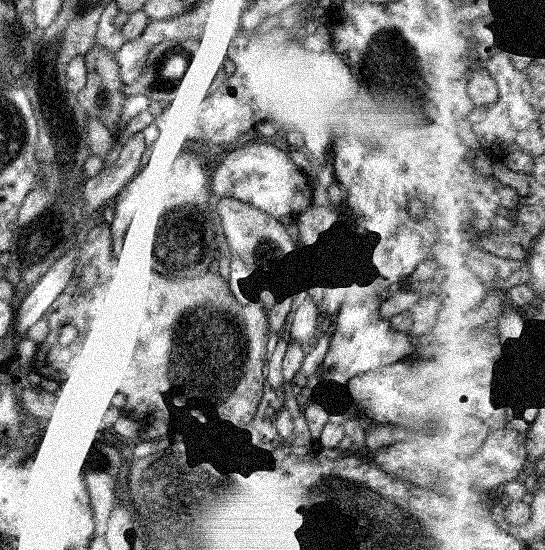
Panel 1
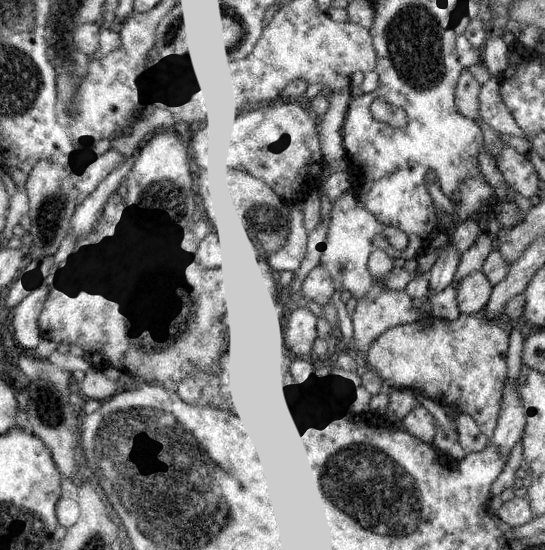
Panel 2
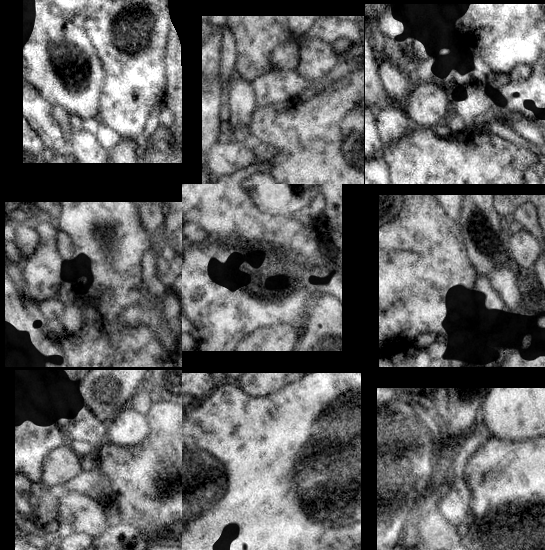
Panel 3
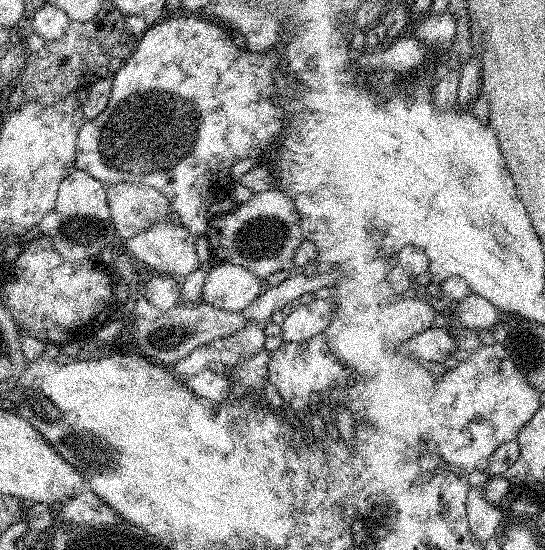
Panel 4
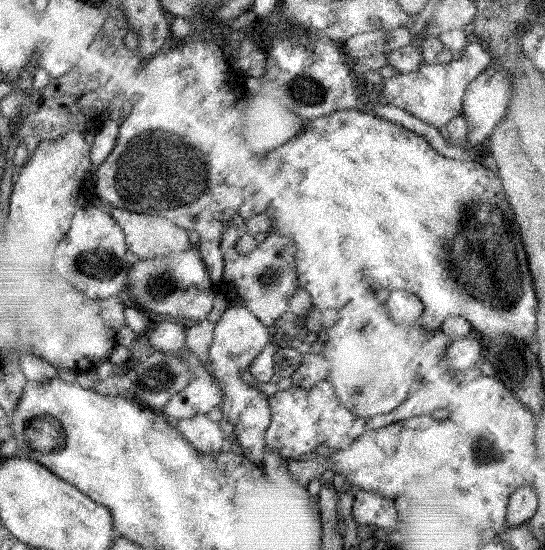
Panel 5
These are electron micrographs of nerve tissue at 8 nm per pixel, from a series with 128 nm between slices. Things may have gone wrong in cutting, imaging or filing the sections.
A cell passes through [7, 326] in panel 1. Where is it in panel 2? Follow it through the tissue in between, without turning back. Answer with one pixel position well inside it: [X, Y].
[4, 267]

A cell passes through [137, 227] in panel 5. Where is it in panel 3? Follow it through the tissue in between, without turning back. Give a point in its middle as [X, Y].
[116, 376]

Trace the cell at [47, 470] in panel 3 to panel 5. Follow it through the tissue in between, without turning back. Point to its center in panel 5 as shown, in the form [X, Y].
[238, 338]

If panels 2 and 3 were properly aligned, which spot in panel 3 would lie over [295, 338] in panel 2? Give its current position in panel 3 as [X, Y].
[74, 513]

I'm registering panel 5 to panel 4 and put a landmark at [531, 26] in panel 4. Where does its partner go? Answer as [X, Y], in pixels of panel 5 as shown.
[535, 97]

